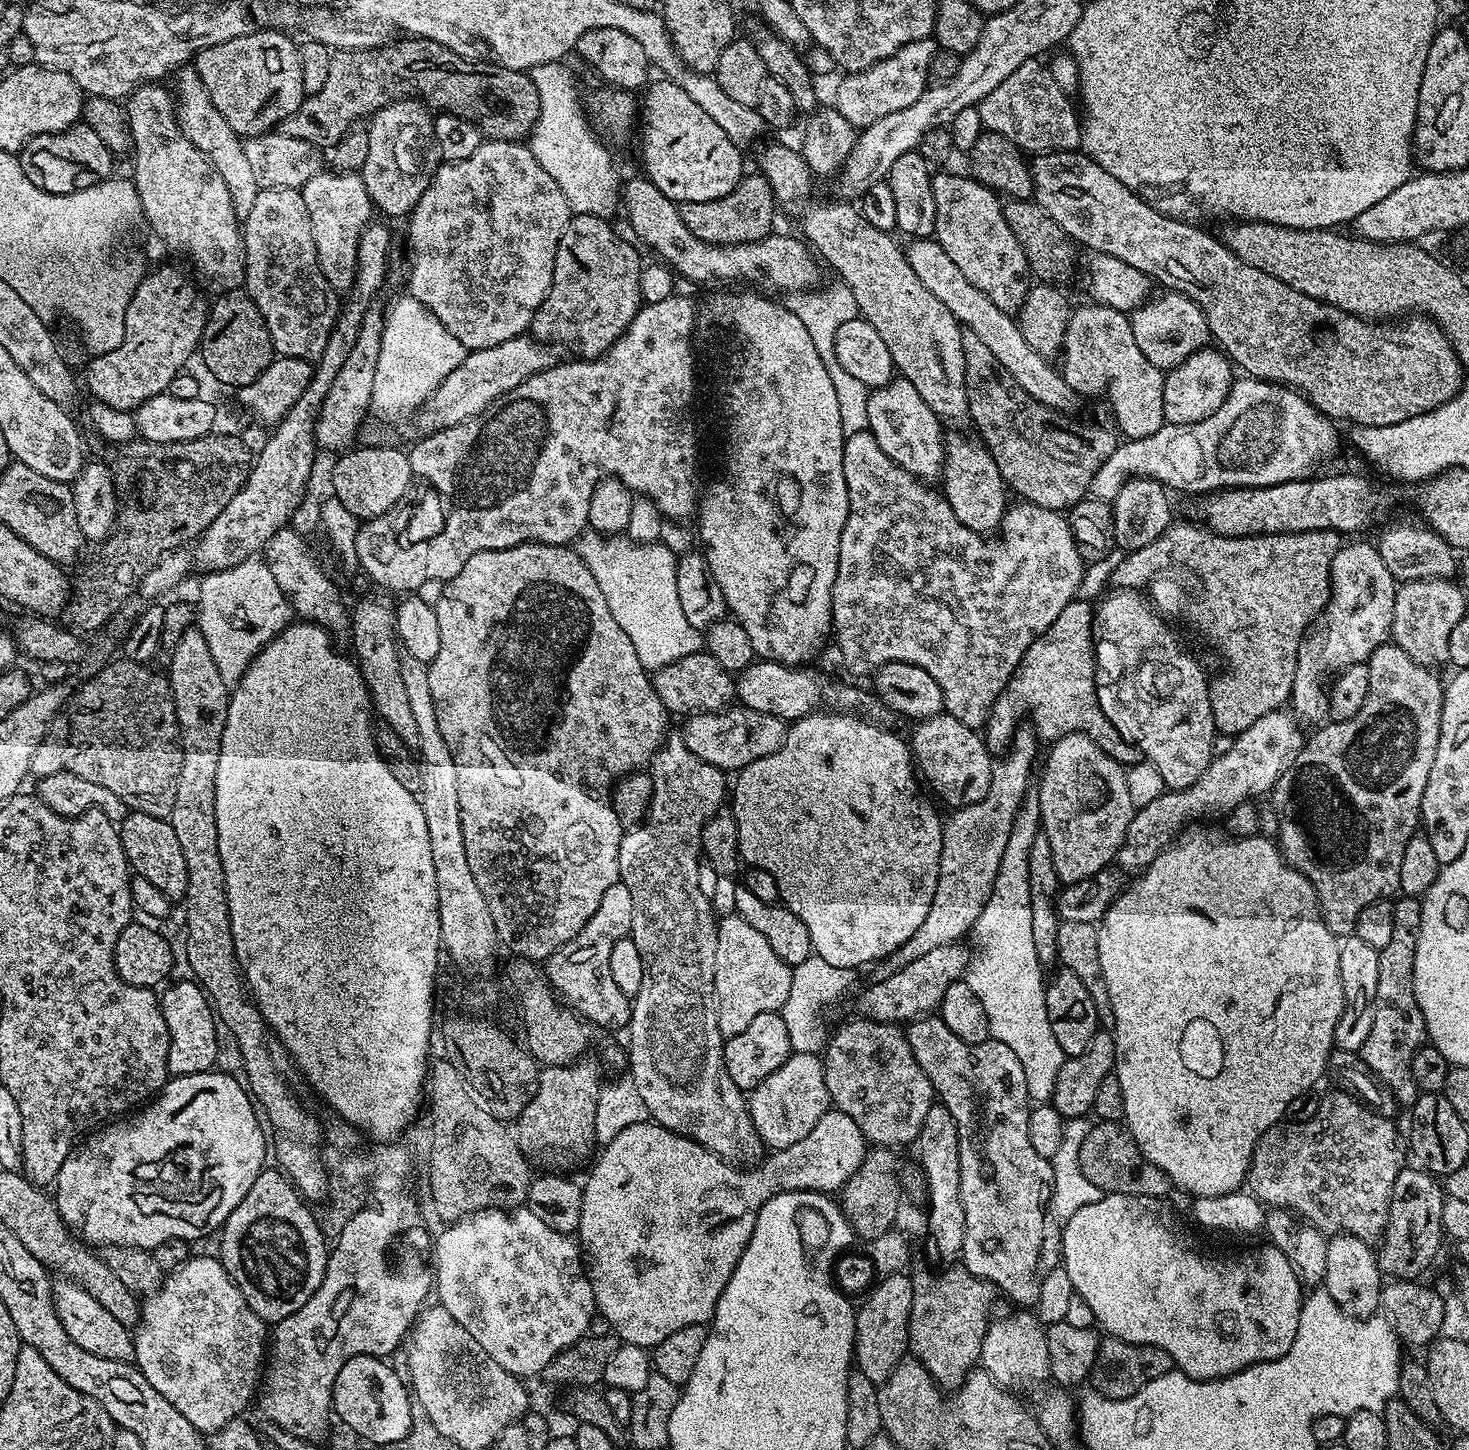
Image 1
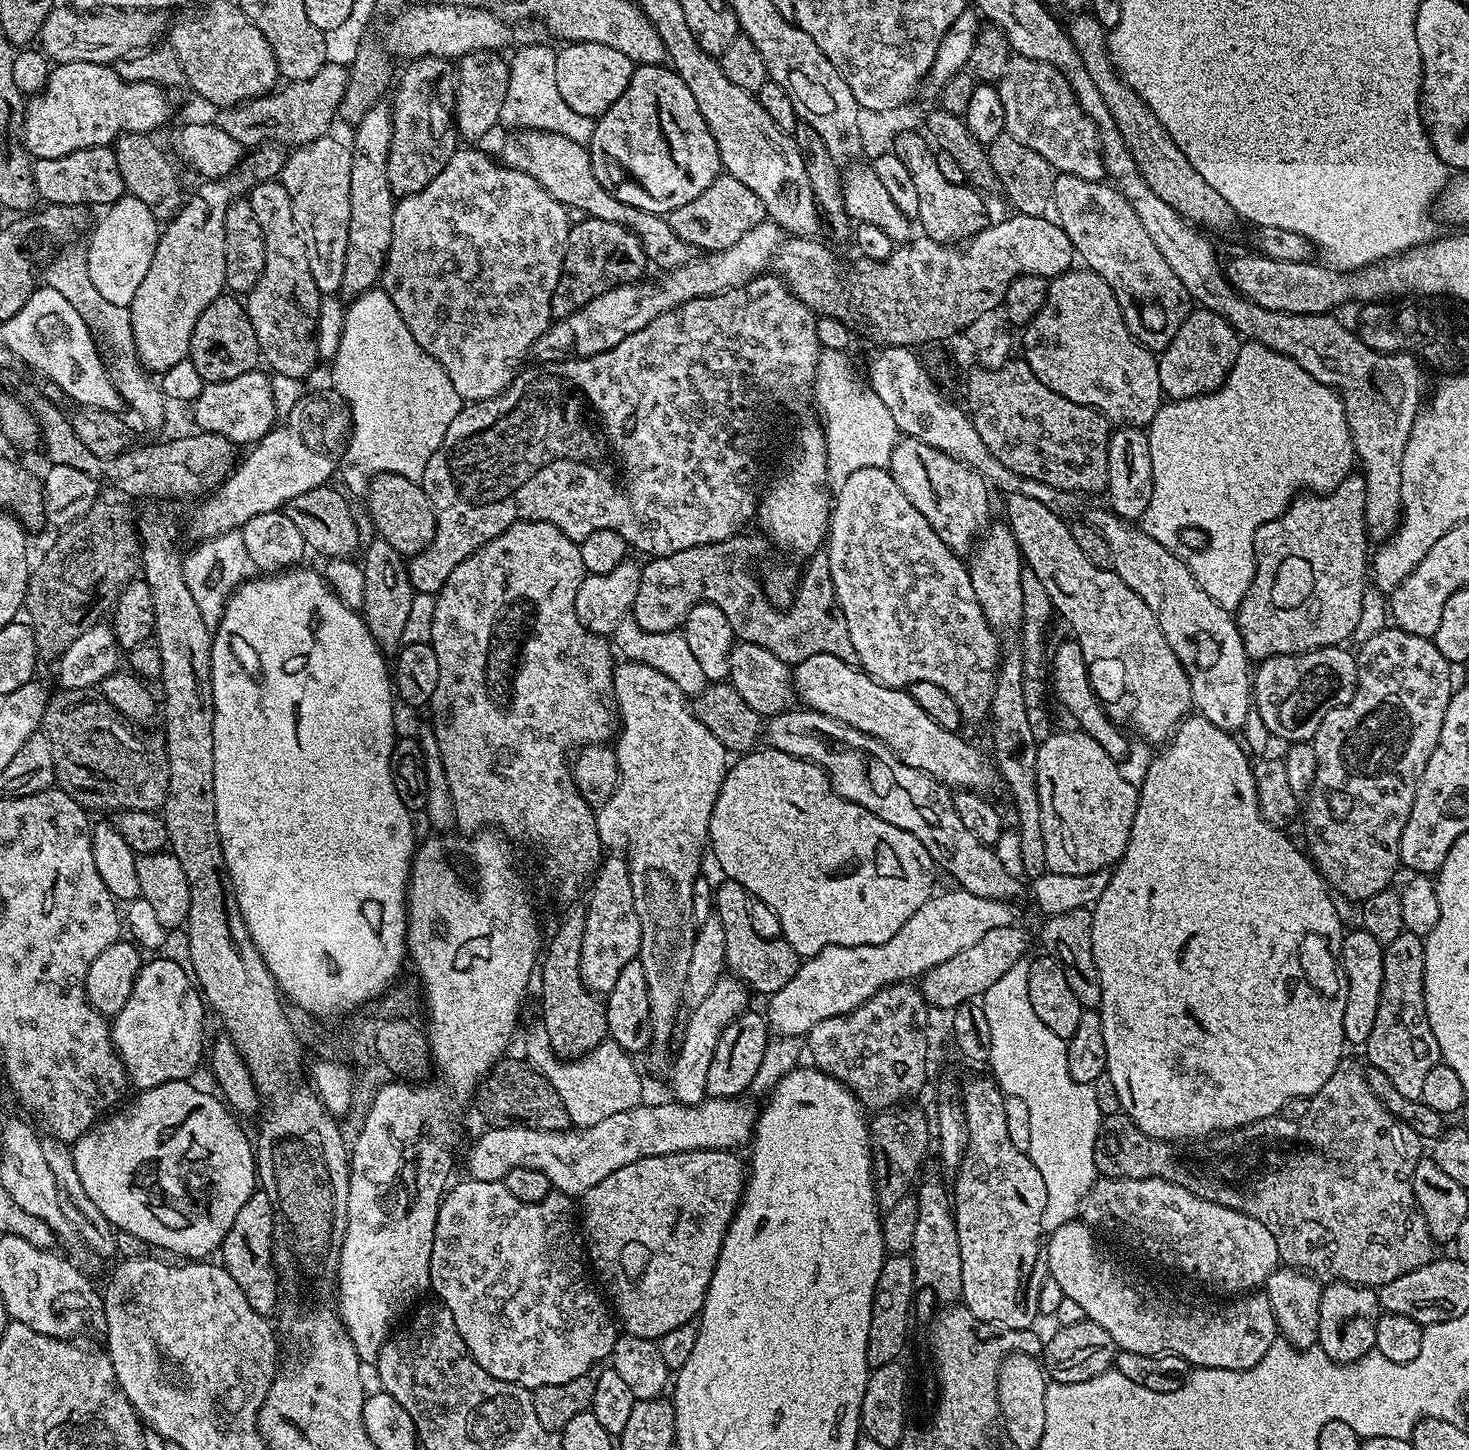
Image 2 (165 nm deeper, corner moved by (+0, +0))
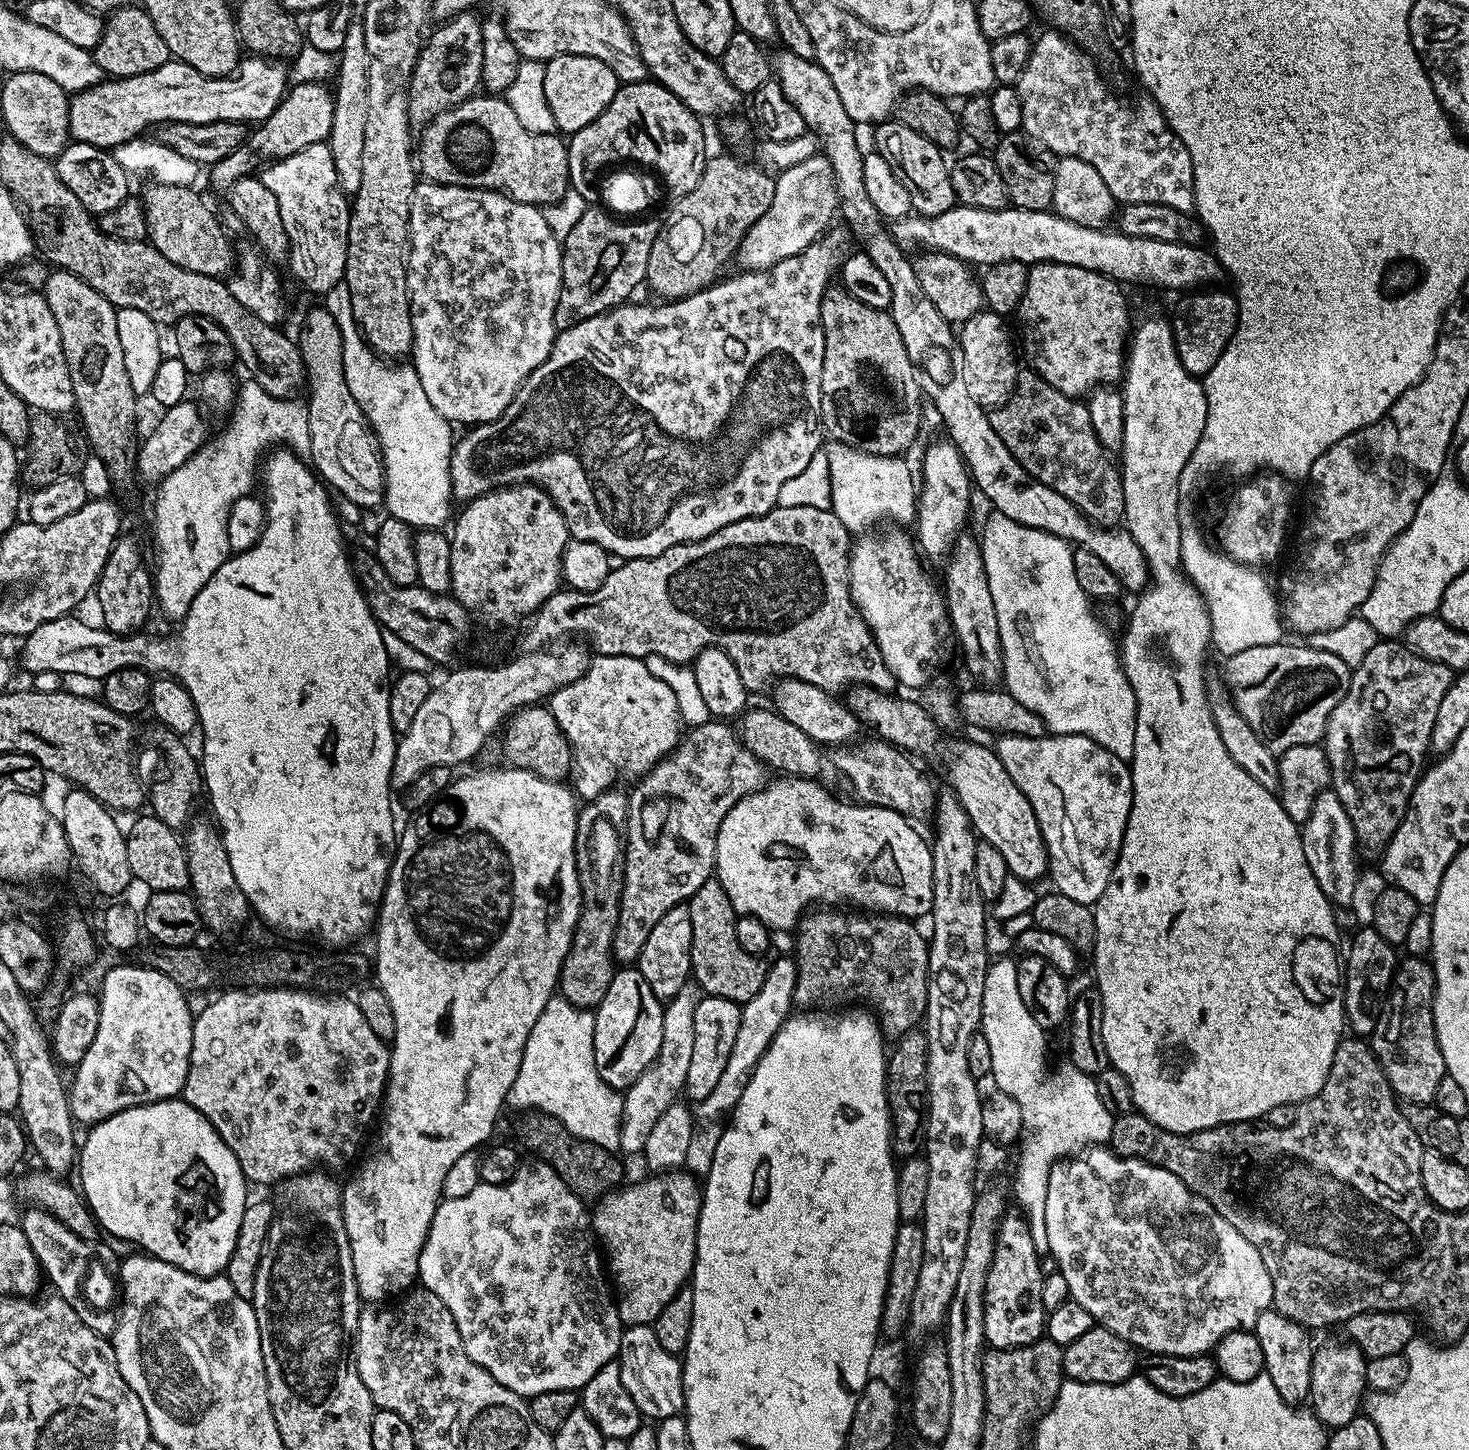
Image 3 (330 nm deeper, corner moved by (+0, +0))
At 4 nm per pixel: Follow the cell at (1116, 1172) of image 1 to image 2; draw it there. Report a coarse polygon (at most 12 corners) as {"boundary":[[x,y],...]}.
{"boundary":[[1351,1058],[1191,1142],[1101,1119],[1104,1178],[1262,1222],[1281,1265],[1378,1290],[1434,1259],[1420,1135]]}

